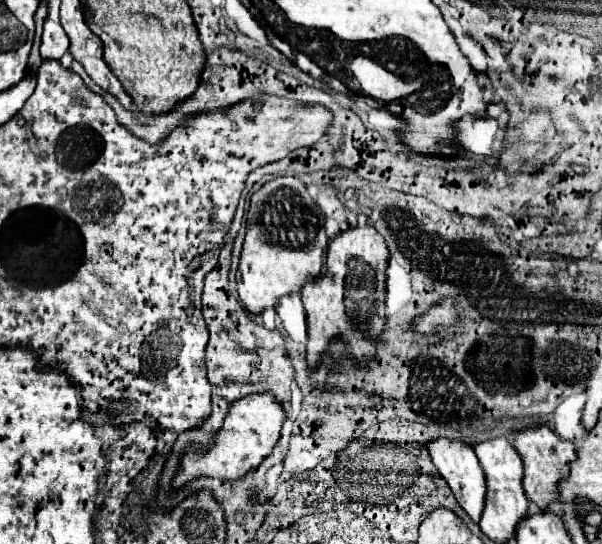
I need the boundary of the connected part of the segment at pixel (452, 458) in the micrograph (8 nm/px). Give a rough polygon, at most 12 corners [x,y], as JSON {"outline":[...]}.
{"outline":[[463,442],[427,450],[459,506],[479,524],[485,472]]}

